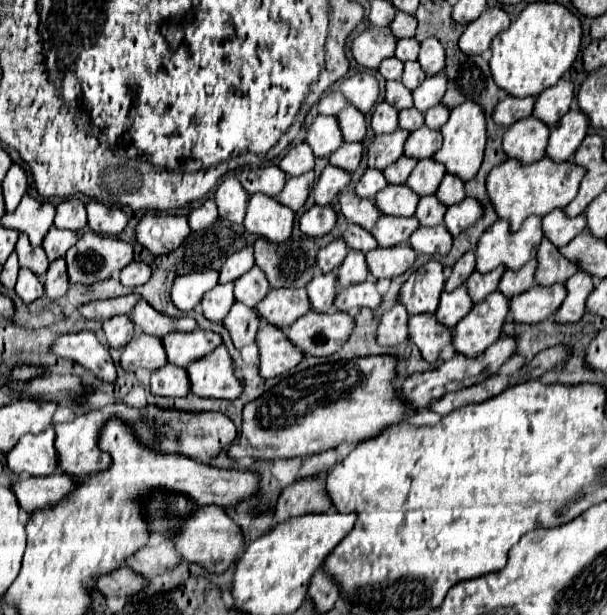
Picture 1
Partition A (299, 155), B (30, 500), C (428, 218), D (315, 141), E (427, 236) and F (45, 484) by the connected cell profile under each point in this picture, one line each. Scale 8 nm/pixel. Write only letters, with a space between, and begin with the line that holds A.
A
B F
C
D
E

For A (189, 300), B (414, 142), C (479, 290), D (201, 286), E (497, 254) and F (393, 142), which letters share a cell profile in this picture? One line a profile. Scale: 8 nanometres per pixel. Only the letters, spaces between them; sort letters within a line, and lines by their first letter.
A D
B
C
E
F

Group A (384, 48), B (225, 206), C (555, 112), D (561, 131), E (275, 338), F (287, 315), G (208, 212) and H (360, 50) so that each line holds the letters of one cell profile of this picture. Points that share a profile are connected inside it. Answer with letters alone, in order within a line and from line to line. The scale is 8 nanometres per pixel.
A H
B
C
D
E
F
G

